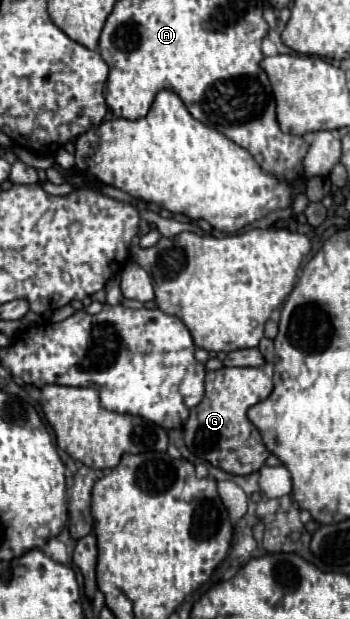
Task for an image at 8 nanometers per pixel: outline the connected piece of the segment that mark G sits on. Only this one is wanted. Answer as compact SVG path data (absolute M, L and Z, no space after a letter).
M263 337L258 346L266 363L262 367L224 367L206 373L206 389L202 401L190 411L190 419L184 425L186 447L210 465L230 475L250 475L264 467L270 451L266 449L260 431L250 423L246 411L264 401L273 390L272 367L274 343Z

